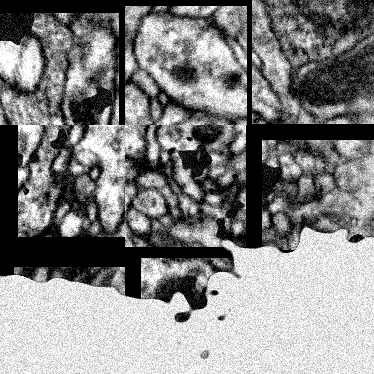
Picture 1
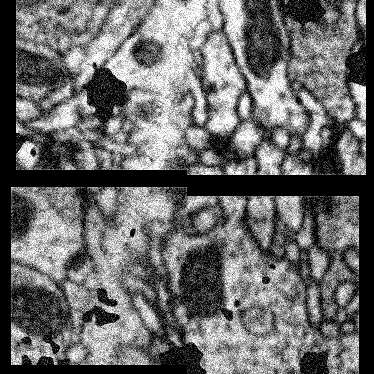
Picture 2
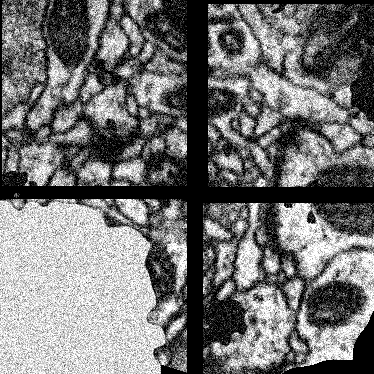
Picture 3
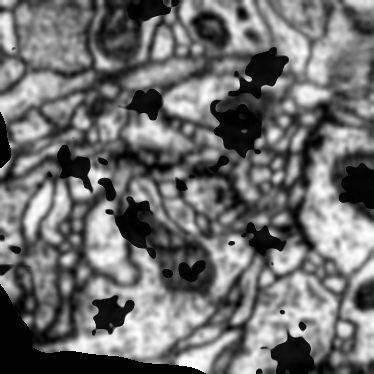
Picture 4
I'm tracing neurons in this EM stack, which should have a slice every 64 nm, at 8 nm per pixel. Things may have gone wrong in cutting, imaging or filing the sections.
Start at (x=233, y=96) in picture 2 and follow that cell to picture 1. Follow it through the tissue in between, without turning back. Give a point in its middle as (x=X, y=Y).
(x=131, y=124)

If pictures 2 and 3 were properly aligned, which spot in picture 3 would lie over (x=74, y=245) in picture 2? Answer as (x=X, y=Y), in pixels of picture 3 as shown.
(x=291, y=236)

